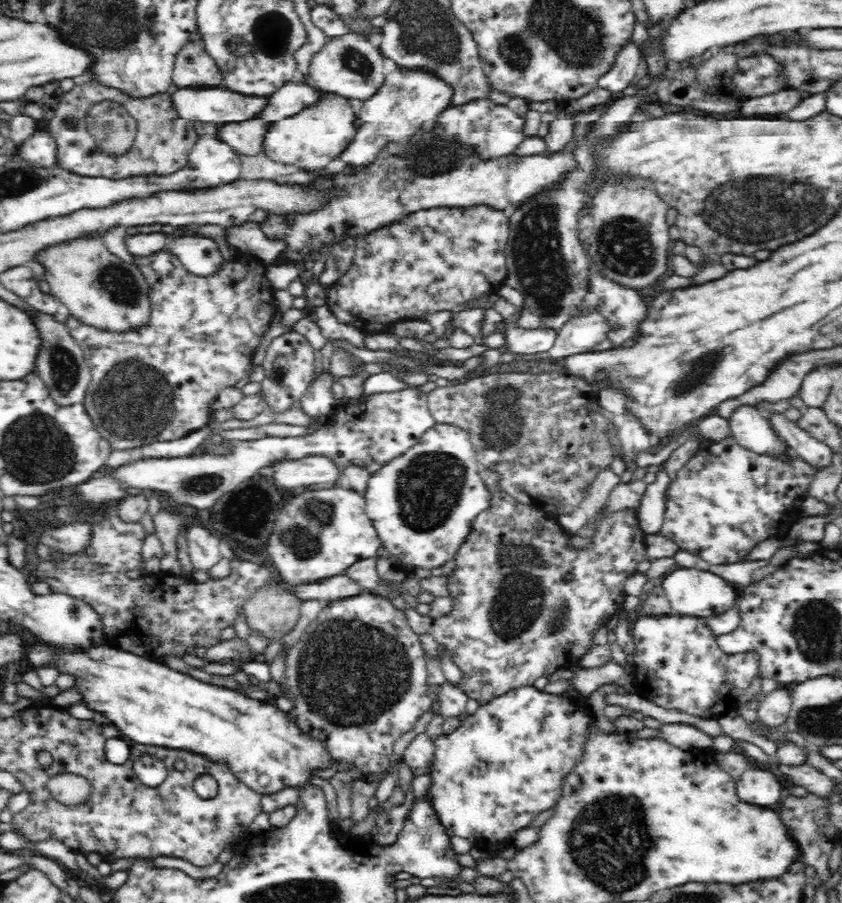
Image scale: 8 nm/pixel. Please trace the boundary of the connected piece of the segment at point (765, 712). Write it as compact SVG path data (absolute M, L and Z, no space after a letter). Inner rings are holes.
M785 686L766 694L759 702L757 716L759 722L772 727L782 729L792 708L792 695Z

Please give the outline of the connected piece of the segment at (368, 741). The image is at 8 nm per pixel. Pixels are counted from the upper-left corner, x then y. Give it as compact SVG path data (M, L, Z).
M366 592L364 594L341 598L332 601L322 607L316 618L307 626L298 643L288 652L285 668L285 688L291 694L294 707L295 725L304 736L309 736L316 742L321 742L330 753L334 761L348 764L350 770L360 772L362 776L367 774L382 774L390 768L392 756L394 756L394 742L405 732L410 732L418 719L432 707L432 701L428 697L428 668L426 656L419 640L419 634L412 631L404 611L398 610L386 596Z

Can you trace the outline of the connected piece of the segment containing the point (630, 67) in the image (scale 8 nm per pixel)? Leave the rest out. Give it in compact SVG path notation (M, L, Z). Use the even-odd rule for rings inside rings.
M631 38L628 39L628 42L616 52L612 66L600 76L599 87L609 90L614 96L621 95L635 78L640 60L642 60L641 47Z

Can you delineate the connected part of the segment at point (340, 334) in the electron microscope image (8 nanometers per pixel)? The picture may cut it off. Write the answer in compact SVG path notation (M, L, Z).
M327 304L316 307L317 326L320 328L324 338L328 340L343 339L358 348L364 348L364 332L351 323L344 323L330 310Z

